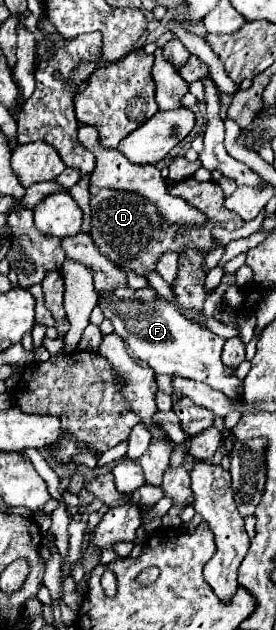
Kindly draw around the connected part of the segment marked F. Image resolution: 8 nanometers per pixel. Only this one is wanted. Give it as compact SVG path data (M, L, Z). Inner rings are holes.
M127 284L117 286L113 294L99 294L97 306L103 310L105 318L113 322L115 332L123 340L127 340L127 346L133 350L133 354L145 364L149 364L155 374L177 374L183 378L205 382L211 388L225 392L228 398L241 398L243 381L237 376L227 376L223 372L221 348L225 340L213 334L209 328L189 322L183 314L179 314L179 310L171 302L159 298L153 288L145 286L133 290Z

